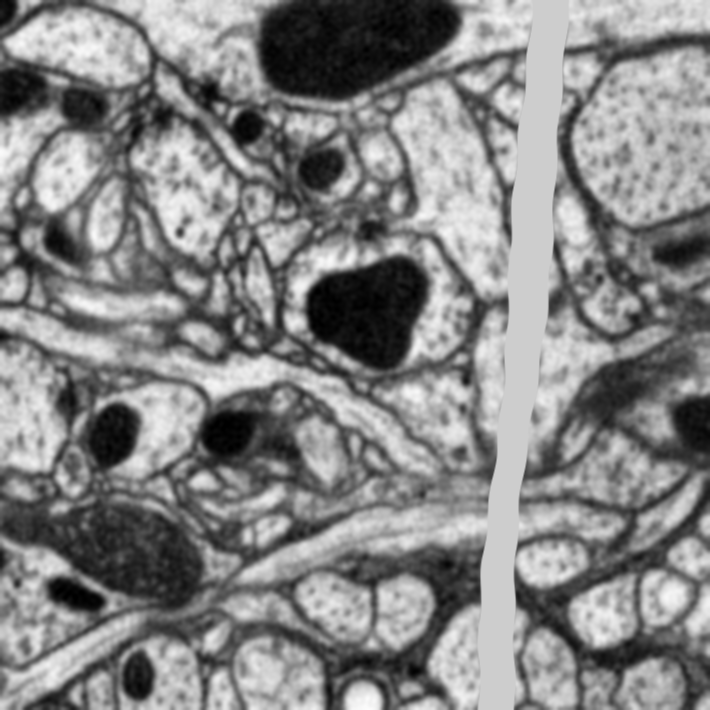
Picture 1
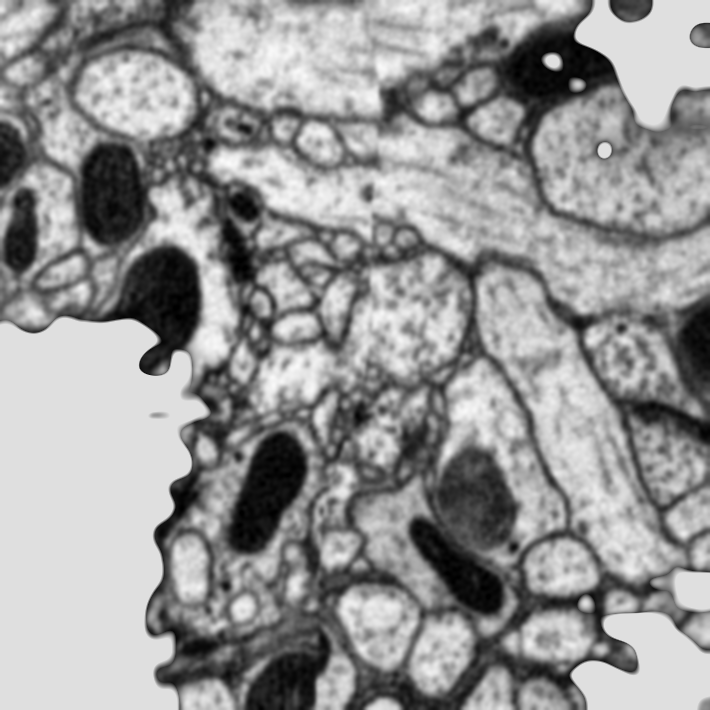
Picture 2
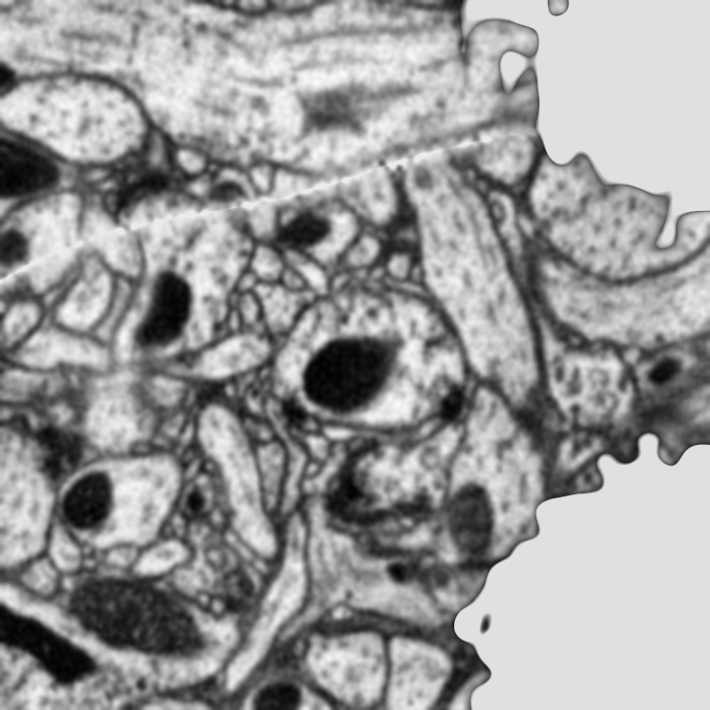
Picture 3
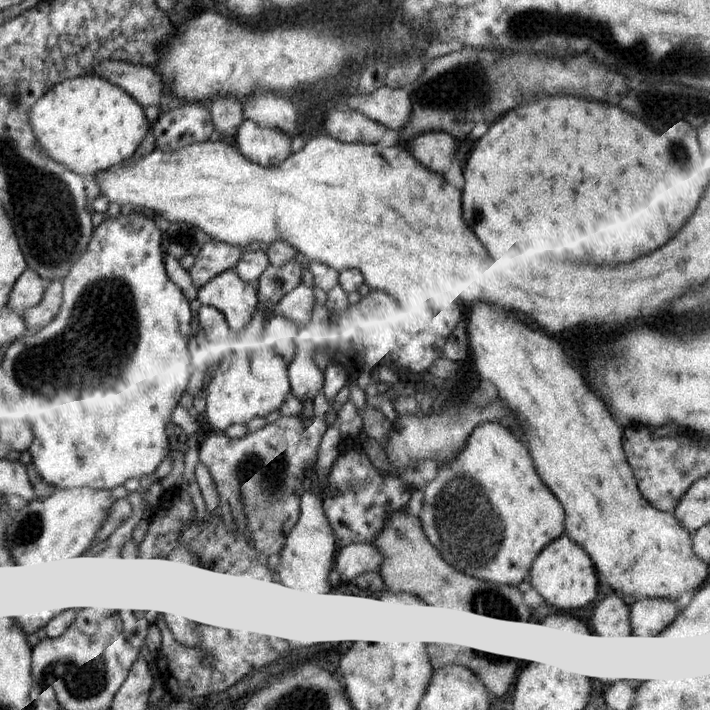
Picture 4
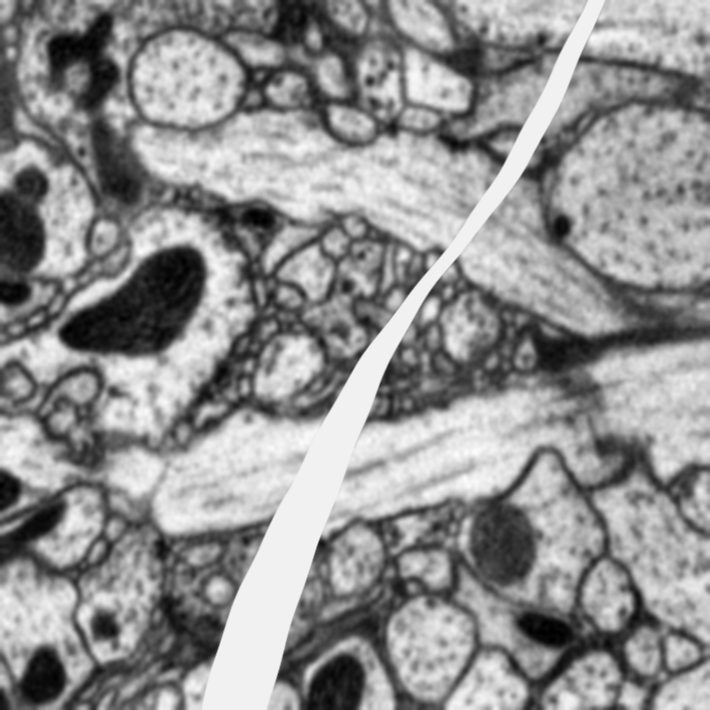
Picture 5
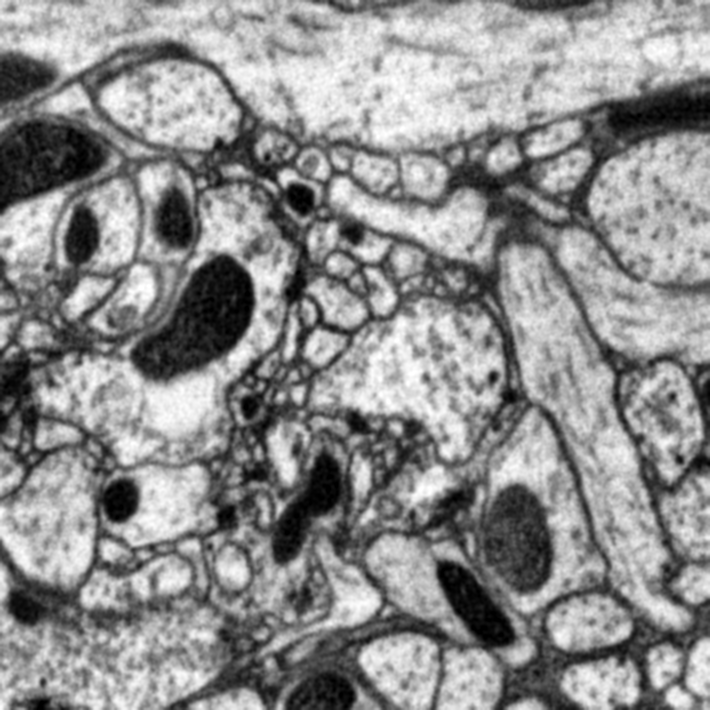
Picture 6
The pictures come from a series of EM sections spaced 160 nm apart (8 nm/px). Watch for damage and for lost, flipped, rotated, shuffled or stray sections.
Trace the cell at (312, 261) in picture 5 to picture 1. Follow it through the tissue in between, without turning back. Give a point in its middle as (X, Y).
(280, 241)

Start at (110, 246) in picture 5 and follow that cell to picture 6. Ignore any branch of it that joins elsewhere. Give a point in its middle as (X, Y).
(91, 291)

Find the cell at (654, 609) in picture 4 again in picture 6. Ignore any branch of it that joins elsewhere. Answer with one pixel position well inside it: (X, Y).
(709, 663)

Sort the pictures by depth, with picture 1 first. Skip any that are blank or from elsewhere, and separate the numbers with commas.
1, 3, 6, 2, 4, 5

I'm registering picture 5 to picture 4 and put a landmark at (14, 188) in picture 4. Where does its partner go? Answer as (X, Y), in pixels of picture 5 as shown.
(96, 141)

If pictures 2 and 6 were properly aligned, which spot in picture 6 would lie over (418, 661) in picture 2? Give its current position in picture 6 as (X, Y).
(446, 708)

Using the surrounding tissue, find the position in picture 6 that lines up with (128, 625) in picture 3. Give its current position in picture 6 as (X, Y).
(179, 620)

